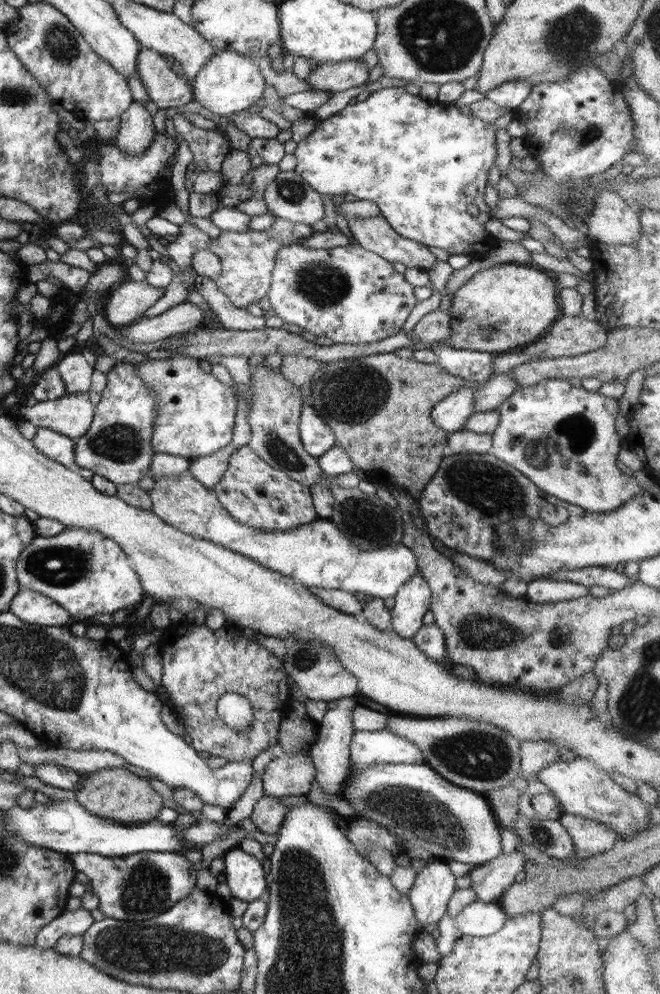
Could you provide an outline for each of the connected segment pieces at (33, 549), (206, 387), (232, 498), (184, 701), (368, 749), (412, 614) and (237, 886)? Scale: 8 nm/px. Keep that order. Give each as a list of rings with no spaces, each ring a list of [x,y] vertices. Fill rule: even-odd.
[[[68,528],[54,537],[36,536],[18,557],[17,579],[22,588],[46,595],[70,614],[72,621],[95,614],[113,614],[142,602],[146,596],[131,558],[114,540],[82,530]]]
[[[177,355],[165,359],[150,359],[136,363],[137,375],[145,382],[156,400],[156,417],[152,428],[152,447],[155,453],[172,454],[189,459],[204,457],[222,451],[232,443],[233,429],[236,422],[237,398],[233,390],[220,382],[212,373],[205,372],[199,365],[198,359]]]
[[[248,446],[240,447],[230,456],[226,473],[212,489],[236,522],[258,531],[290,531],[320,518],[315,511],[309,486],[292,480],[282,470],[272,468]]]
[[[190,626],[184,634],[178,634],[178,638],[172,644],[166,644],[165,639],[175,632],[171,628],[164,632],[161,639],[161,657],[163,672],[161,685],[168,692],[168,706],[182,719],[186,739],[190,748],[196,752],[208,752],[211,756],[225,758],[228,763],[252,759],[268,747],[277,748],[277,736],[279,724],[284,717],[291,701],[288,678],[283,670],[283,662],[258,641],[248,638],[242,629],[223,628],[212,630],[207,626]],[[226,693],[236,693],[245,696],[252,705],[254,714],[253,722],[245,732],[236,732],[222,721],[217,713],[218,699]]]
[[[388,729],[355,731],[349,746],[352,773],[373,764],[426,764],[424,753],[411,740]]]
[[[420,571],[397,590],[391,623],[393,630],[402,638],[411,639],[423,625],[423,616],[430,608],[430,597],[430,587]]]
[[[239,846],[225,851],[226,884],[232,891],[232,898],[253,902],[265,898],[267,877],[262,869],[263,863]]]

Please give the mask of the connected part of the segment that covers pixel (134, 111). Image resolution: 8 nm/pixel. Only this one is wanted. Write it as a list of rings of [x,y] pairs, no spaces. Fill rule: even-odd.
[[[136,99],[127,106],[121,114],[119,129],[114,140],[119,149],[127,155],[141,155],[149,149],[150,143],[157,133],[152,122],[152,114],[148,113],[146,105]]]

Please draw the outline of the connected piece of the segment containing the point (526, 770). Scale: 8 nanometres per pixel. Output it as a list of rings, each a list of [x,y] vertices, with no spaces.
[[[532,739],[520,743],[521,771],[524,778],[535,778],[535,774],[560,756],[558,745],[544,739]]]

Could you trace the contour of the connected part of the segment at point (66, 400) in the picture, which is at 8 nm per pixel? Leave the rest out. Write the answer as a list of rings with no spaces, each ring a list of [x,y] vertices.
[[[88,392],[67,394],[62,398],[38,402],[35,406],[19,406],[17,414],[21,421],[37,428],[48,428],[64,434],[72,440],[82,438],[95,416],[95,407]]]

